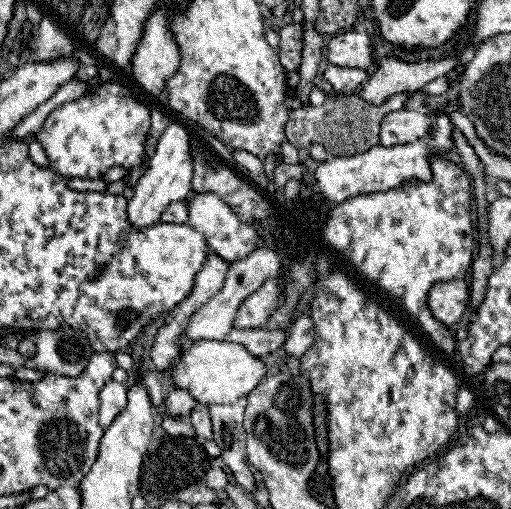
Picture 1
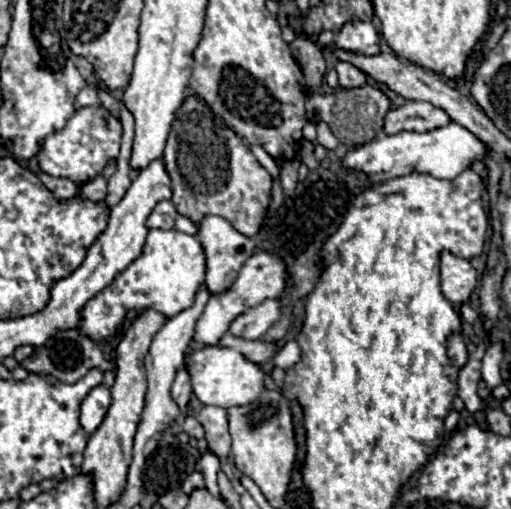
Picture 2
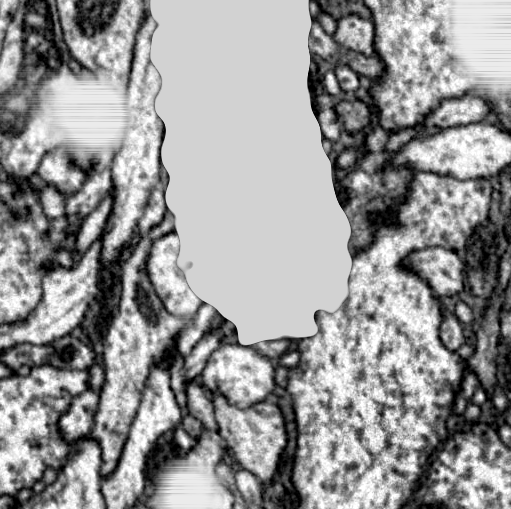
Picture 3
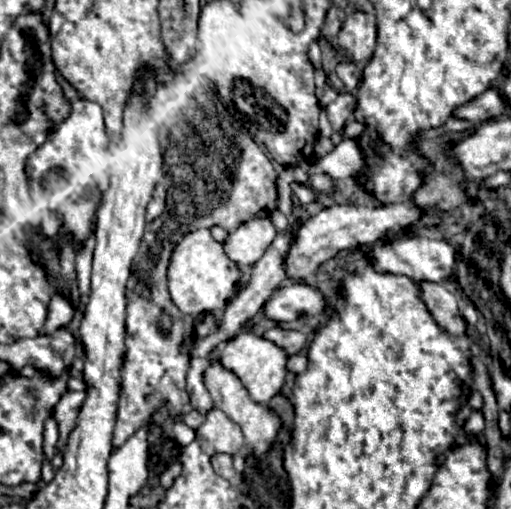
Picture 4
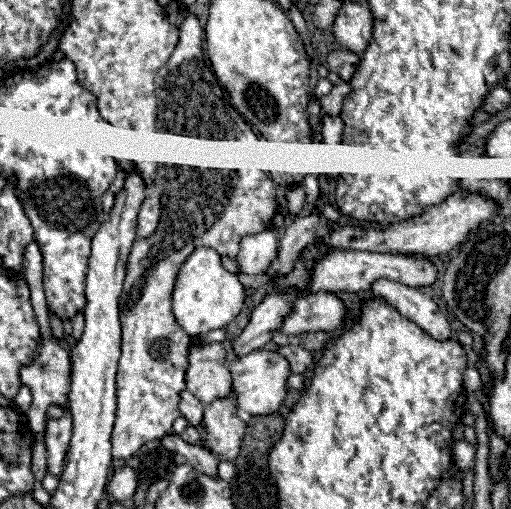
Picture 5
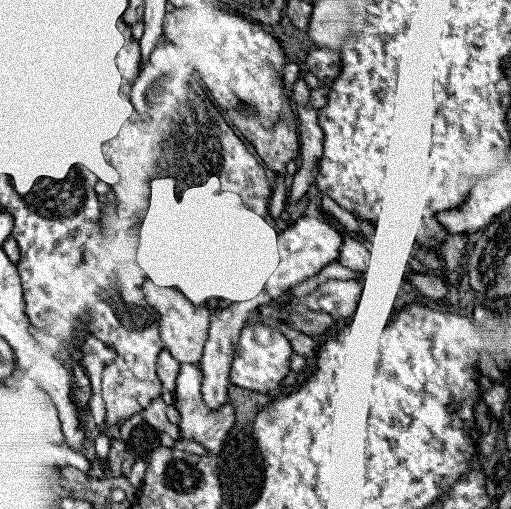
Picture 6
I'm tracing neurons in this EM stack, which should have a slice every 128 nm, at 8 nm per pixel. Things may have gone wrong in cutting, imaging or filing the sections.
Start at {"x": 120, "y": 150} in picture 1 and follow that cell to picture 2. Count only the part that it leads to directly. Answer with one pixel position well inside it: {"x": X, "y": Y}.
{"x": 91, "y": 139}

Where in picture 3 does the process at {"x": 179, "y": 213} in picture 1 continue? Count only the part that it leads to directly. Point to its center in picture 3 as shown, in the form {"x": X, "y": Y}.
{"x": 156, "y": 208}

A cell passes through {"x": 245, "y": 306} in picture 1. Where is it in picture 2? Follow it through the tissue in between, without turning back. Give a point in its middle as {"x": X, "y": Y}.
{"x": 250, "y": 326}

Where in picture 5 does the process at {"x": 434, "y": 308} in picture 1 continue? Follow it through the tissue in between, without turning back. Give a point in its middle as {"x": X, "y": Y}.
{"x": 343, "y": 271}

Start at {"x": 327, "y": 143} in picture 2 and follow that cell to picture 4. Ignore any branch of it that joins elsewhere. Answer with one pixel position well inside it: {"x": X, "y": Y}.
{"x": 337, "y": 112}

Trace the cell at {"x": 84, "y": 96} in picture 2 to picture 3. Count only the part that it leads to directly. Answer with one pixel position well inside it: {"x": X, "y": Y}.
{"x": 87, "y": 199}

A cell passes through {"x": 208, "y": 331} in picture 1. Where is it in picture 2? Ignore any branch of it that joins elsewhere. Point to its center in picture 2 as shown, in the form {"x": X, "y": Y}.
{"x": 262, "y": 278}

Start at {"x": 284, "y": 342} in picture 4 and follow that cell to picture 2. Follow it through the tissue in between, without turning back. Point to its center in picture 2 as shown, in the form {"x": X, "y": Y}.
{"x": 257, "y": 351}

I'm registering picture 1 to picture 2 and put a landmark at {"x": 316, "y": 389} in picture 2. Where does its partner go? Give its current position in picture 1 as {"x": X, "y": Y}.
{"x": 331, "y": 372}

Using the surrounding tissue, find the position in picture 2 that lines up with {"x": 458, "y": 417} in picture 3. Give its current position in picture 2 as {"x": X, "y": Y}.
{"x": 458, "y": 417}

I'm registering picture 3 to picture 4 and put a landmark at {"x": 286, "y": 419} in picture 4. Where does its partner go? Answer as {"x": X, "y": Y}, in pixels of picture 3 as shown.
{"x": 281, "y": 422}

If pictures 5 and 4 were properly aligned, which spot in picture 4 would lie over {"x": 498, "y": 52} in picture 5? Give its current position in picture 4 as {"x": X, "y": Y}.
{"x": 503, "y": 52}

